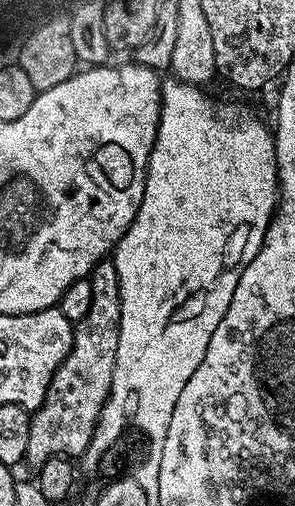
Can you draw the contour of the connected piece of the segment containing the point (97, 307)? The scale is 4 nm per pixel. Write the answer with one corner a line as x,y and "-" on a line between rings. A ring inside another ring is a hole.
111,258
104,259
93,269
90,278
94,289
90,313
75,324
70,353
52,374
42,405
31,412
30,445
26,445
26,460
29,464
33,463
36,469
59,455
83,456
94,437
96,422
114,381
114,361
118,357
118,333
122,321
122,297
115,262

